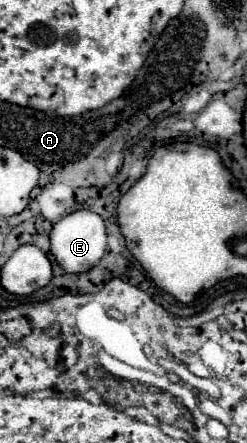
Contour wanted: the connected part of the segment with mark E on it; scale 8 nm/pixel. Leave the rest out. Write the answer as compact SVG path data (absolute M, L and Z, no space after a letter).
M77 210L55 222L51 230L51 254L57 264L69 274L81 274L93 268L107 248L107 232L103 218L91 210Z

